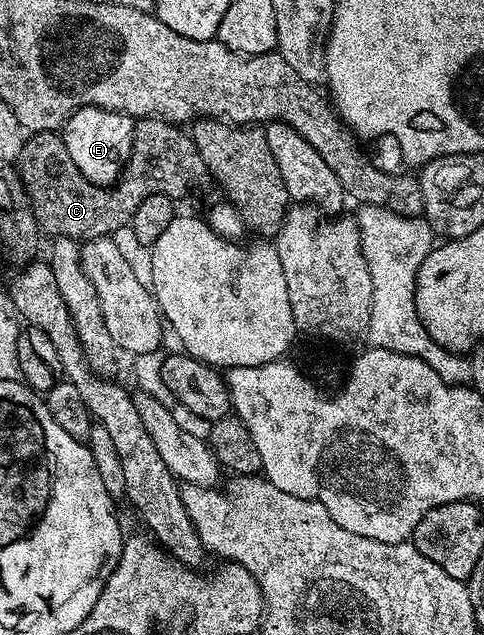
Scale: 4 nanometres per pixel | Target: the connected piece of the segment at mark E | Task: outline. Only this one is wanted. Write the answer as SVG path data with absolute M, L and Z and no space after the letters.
M98 106L79 108L65 121L63 137L75 168L87 176L96 186L110 187L121 177L125 162L133 147L133 127L135 119L114 110L104 110Z

